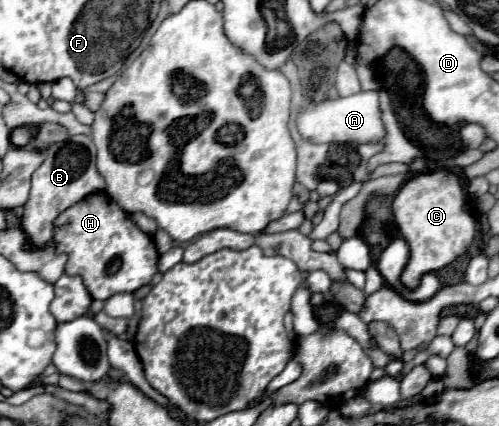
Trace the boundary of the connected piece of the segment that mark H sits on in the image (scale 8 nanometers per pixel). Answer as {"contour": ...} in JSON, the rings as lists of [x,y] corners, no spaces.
{"contour":[[[92,193],[80,203],[72,205],[58,215],[54,227],[54,239],[58,253],[68,255],[66,273],[80,275],[92,299],[108,299],[116,293],[134,293],[144,287],[158,271],[158,253],[150,235],[142,233],[138,225],[108,197]]]}

